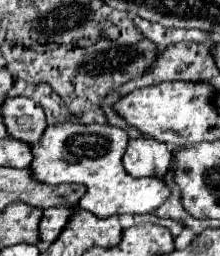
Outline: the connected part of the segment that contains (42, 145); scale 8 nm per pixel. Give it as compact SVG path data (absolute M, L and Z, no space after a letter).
M60 123L48 125L42 137L30 147L32 149L32 179L46 185L76 183L84 185L86 193L80 199L80 207L96 217L110 217L122 213L152 213L170 195L170 189L162 179L134 179L124 171L122 151L126 149L128 135L110 125L80 125L80 123Z

